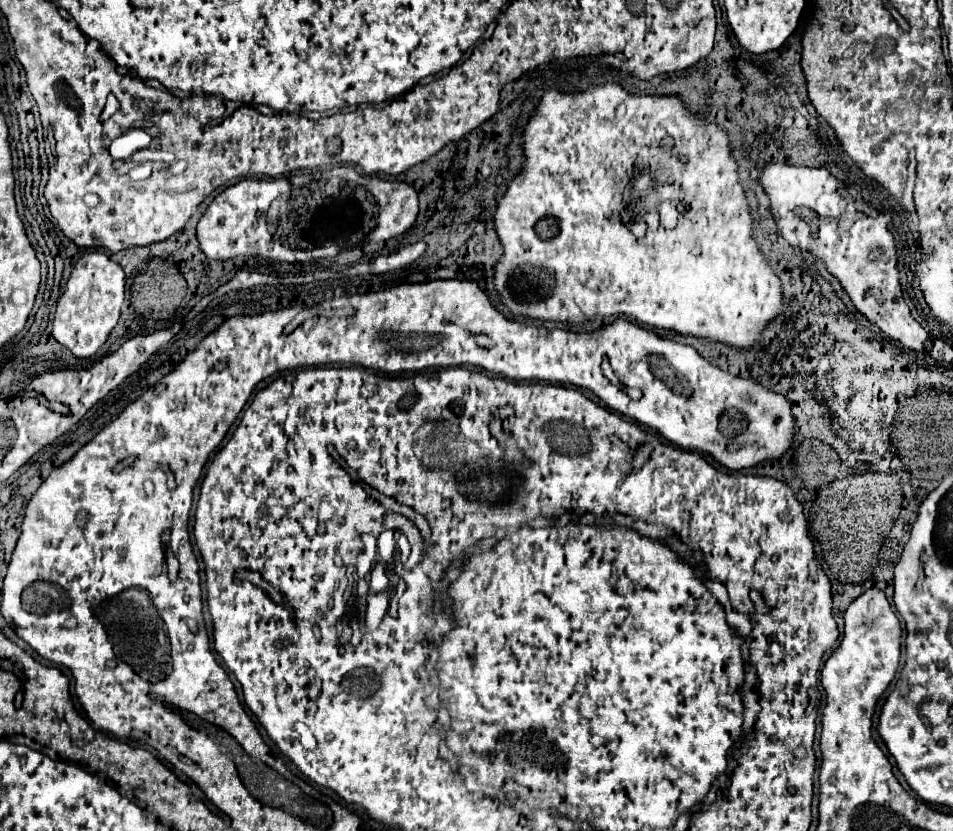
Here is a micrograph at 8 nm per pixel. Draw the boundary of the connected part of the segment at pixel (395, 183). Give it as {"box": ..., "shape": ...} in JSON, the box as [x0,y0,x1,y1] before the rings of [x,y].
{"box":[365,178,419,242],"shape":[[[369,178],[365,186],[369,186],[373,196],[377,196],[377,206],[381,208],[381,224],[377,224],[369,240],[386,242],[414,226],[419,213],[419,199],[413,186],[407,182],[383,178]]]}

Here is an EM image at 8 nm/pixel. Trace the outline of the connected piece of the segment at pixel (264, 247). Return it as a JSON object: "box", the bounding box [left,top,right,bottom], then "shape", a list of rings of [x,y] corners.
{"box":[197,178,289,262],"shape":[[[245,178],[229,188],[225,188],[215,200],[209,204],[207,212],[201,216],[197,224],[197,240],[199,248],[209,260],[229,260],[235,256],[263,256],[271,260],[283,262],[285,240],[277,240],[265,222],[265,214],[269,204],[289,188],[285,178],[279,180],[251,180]]]}

